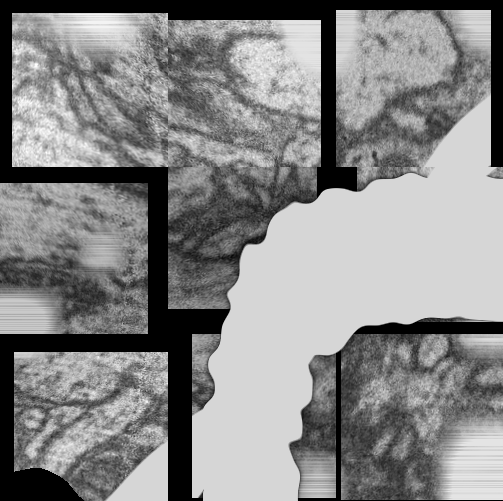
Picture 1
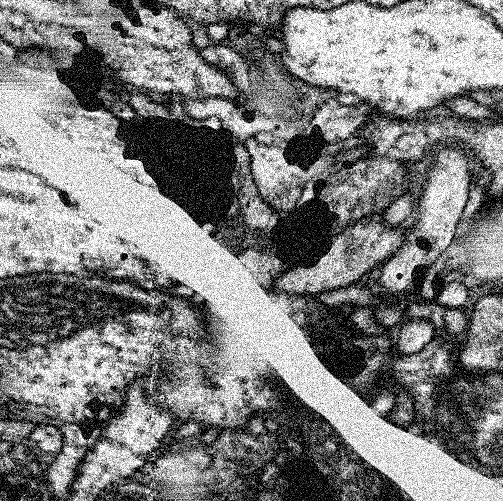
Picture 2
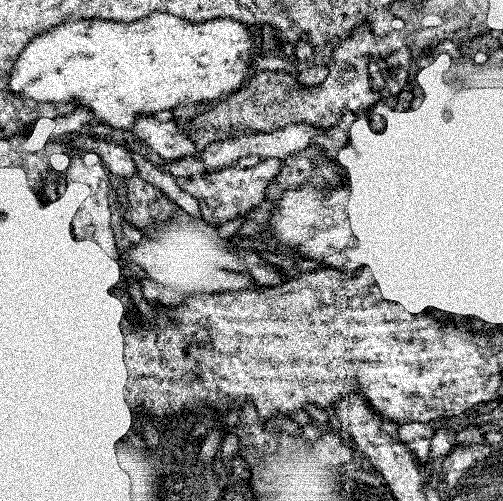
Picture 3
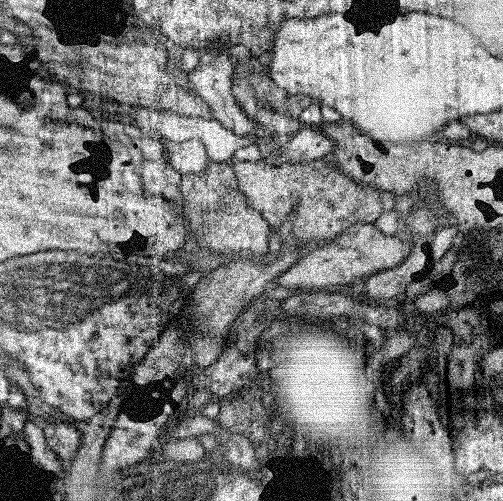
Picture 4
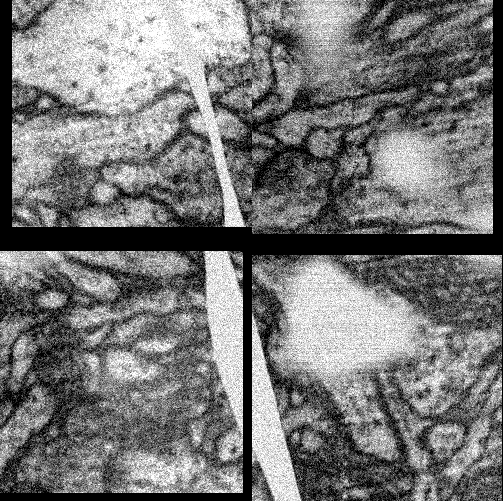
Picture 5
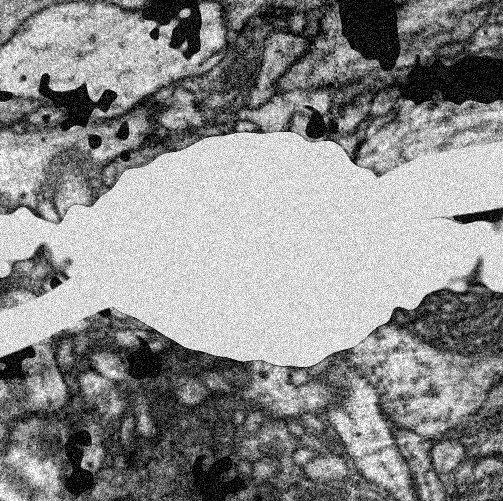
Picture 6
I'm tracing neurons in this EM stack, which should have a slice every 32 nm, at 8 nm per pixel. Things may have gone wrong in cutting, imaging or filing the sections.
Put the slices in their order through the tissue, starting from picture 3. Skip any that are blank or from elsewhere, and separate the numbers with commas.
3, 1, 2, 6, 4, 5

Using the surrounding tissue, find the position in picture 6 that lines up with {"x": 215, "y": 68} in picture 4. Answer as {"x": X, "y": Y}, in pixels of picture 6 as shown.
{"x": 277, "y": 37}

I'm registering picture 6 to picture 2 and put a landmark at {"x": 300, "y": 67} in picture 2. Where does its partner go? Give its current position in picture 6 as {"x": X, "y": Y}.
{"x": 210, "y": 58}

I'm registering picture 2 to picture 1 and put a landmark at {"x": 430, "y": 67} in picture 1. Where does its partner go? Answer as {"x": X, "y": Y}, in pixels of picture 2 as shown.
{"x": 487, "y": 70}

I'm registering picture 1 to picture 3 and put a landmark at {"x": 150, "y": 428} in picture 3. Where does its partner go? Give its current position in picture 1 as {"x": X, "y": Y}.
{"x": 379, "y": 445}

